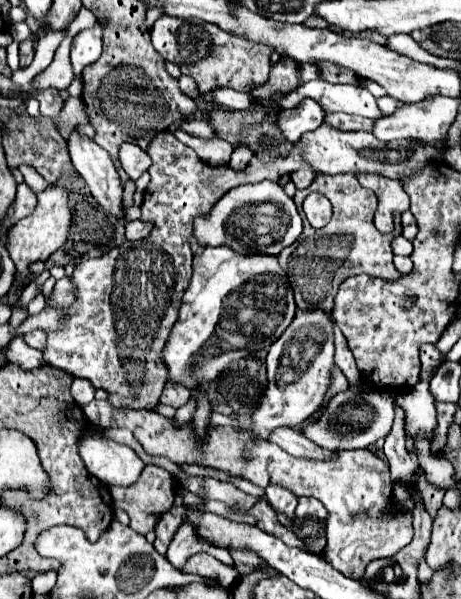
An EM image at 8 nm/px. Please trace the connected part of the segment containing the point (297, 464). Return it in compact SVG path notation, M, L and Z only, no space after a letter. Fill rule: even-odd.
M95 399L87 405L85 417L87 417L87 421L91 421L91 425L99 425L101 429L113 429L113 427L131 429L135 433L135 437L139 439L139 443L143 445L143 449L149 451L149 455L163 455L163 457L171 459L173 463L195 463L195 465L203 465L203 467L217 467L217 469L221 469L221 471L225 471L233 477L249 479L263 489L269 483L279 483L279 485L287 487L289 491L293 491L297 497L307 495L307 497L319 499L325 505L325 509L329 511L329 515L325 519L327 545L325 545L325 551L323 551L323 559L347 577L353 577L353 579L361 577L363 569L369 561L383 559L383 557L393 557L395 553L399 553L399 549L403 549L405 545L411 543L411 537L413 537L411 515L407 511L393 509L393 505L391 505L393 481L391 481L391 475L389 475L389 465L387 465L387 461L383 461L377 453L373 453L369 449L339 451L335 455L335 459L331 459L331 461L305 461L305 459L291 457L289 453L285 453L275 443L255 441L249 431L235 433L233 429L221 429L221 427L211 427L211 433L205 437L205 441L195 441L189 425L183 425L181 429L177 429L171 419L167 419L159 413L153 413L153 411L119 411L115 407L111 409L109 401L99 401L99 399Z

